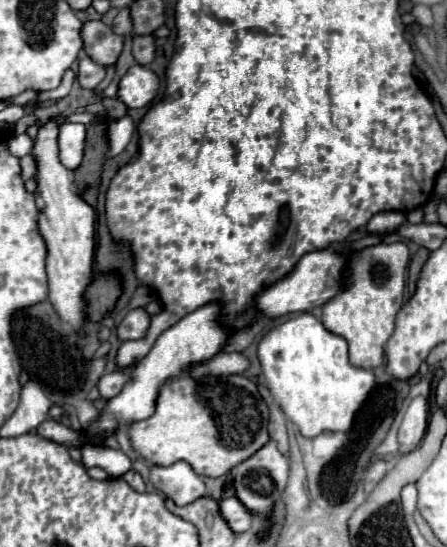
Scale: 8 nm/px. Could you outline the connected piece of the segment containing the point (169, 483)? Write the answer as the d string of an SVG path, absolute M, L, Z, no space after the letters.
M185 461L171 467L153 467L151 483L165 493L167 499L173 499L175 505L189 505L205 495L203 479Z

